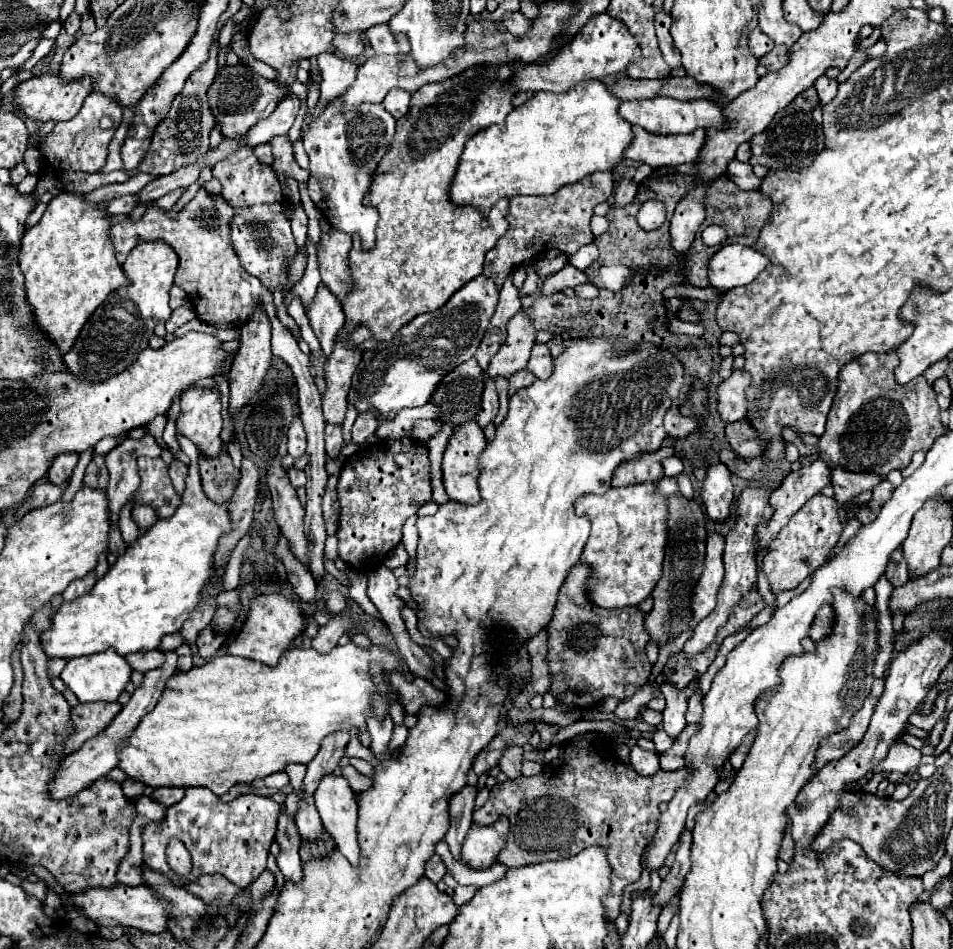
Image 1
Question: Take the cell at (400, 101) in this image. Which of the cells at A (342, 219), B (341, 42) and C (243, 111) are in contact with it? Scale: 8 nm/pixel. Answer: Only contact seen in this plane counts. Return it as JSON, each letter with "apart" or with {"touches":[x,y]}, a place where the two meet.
{"A":{"touches":[388,112]},"B":"apart","C":"apart"}

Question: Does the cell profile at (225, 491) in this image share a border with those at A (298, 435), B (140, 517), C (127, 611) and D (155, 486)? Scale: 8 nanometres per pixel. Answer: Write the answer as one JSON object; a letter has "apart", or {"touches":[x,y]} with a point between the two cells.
{"A":"apart","B":"apart","C":{"touches":[202,486]},"D":"apart"}

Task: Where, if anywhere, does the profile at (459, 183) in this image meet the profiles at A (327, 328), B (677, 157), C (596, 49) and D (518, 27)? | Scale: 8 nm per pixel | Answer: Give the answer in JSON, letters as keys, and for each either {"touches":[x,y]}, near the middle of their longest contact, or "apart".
{"A":"apart","B":{"touches":[630,143]},"C":{"touches":[569,89]},"D":"apart"}

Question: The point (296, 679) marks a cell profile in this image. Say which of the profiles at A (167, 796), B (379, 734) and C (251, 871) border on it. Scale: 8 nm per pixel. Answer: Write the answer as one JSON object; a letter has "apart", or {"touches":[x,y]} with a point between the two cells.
{"A":{"touches":[171,786]},"B":{"touches":[375,717]},"C":{"touches":[204,786]}}

